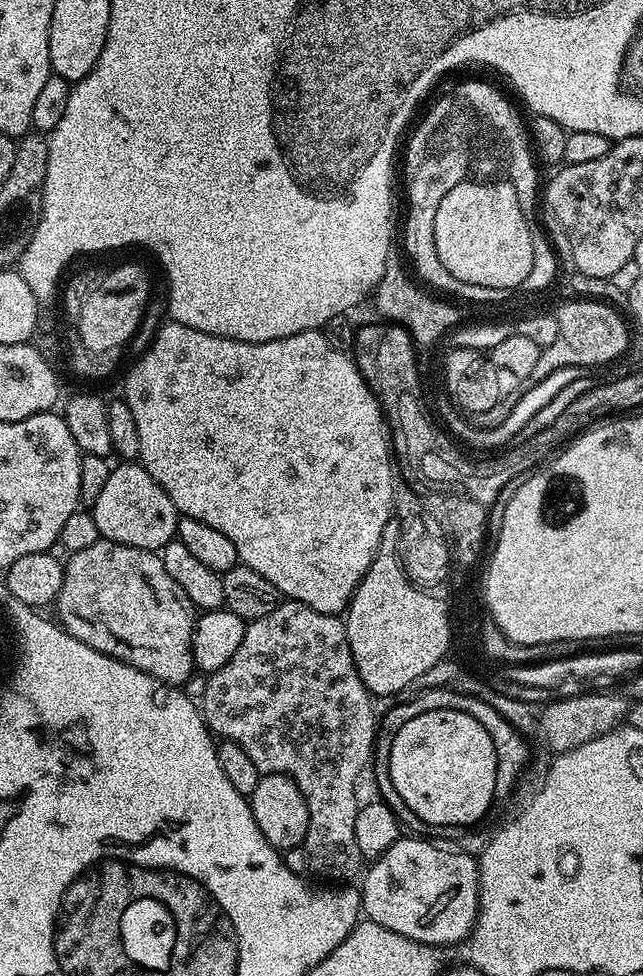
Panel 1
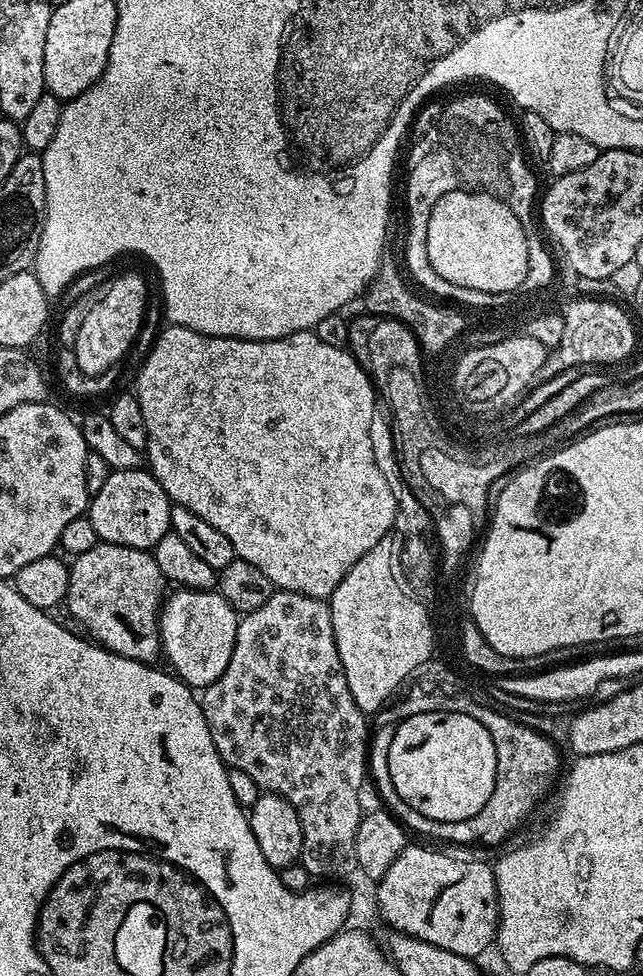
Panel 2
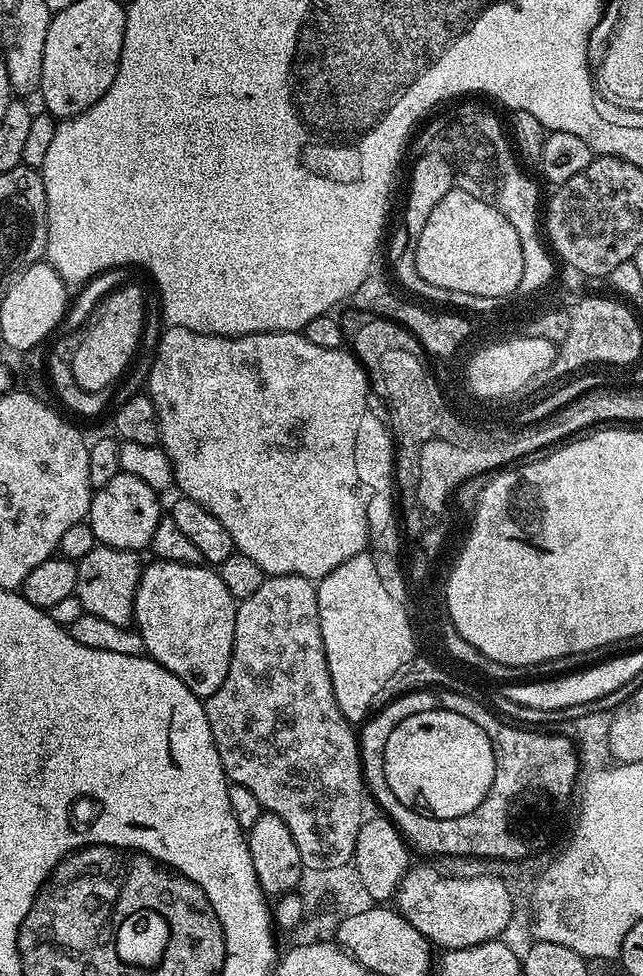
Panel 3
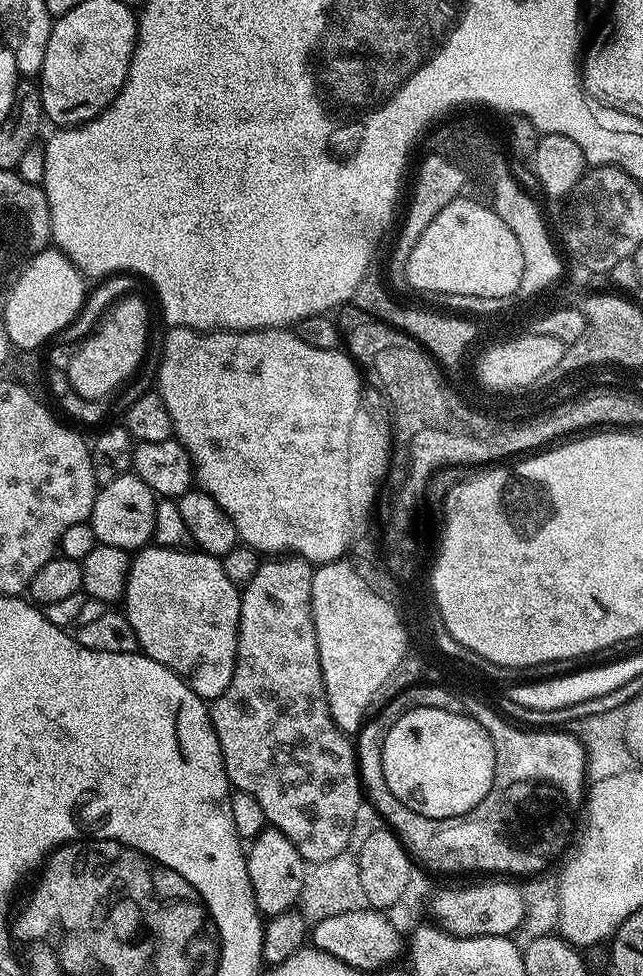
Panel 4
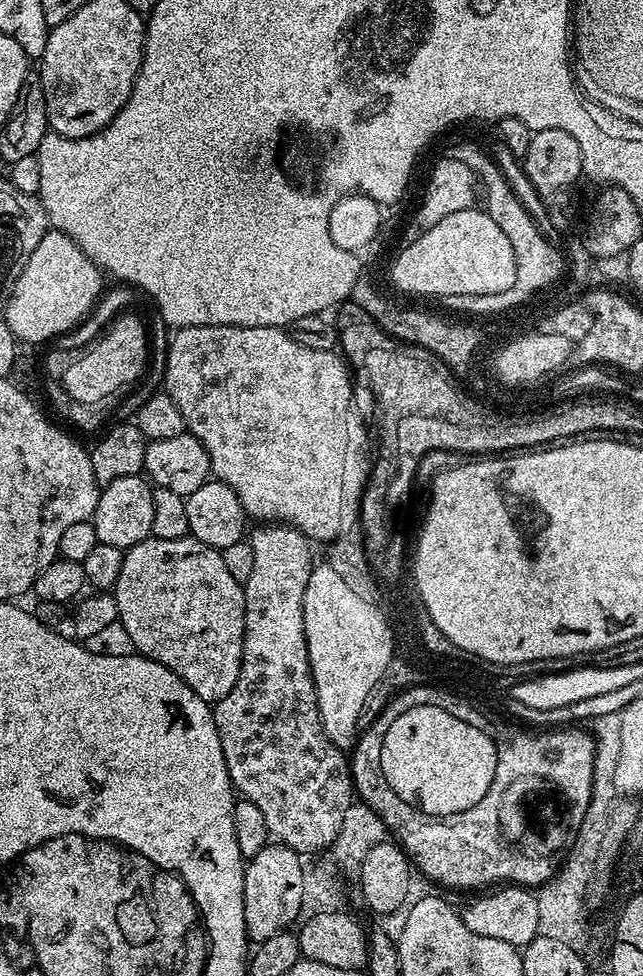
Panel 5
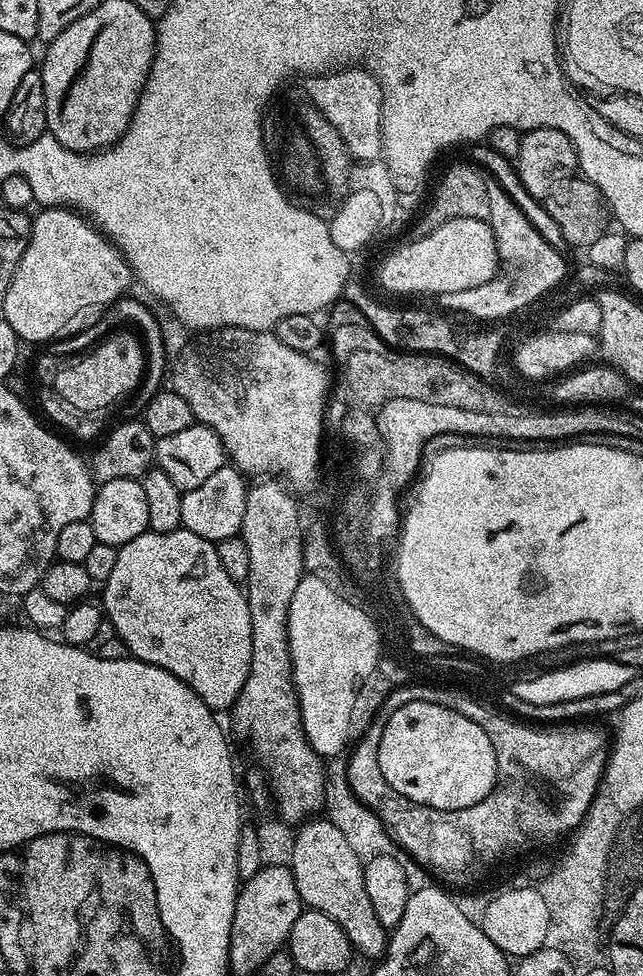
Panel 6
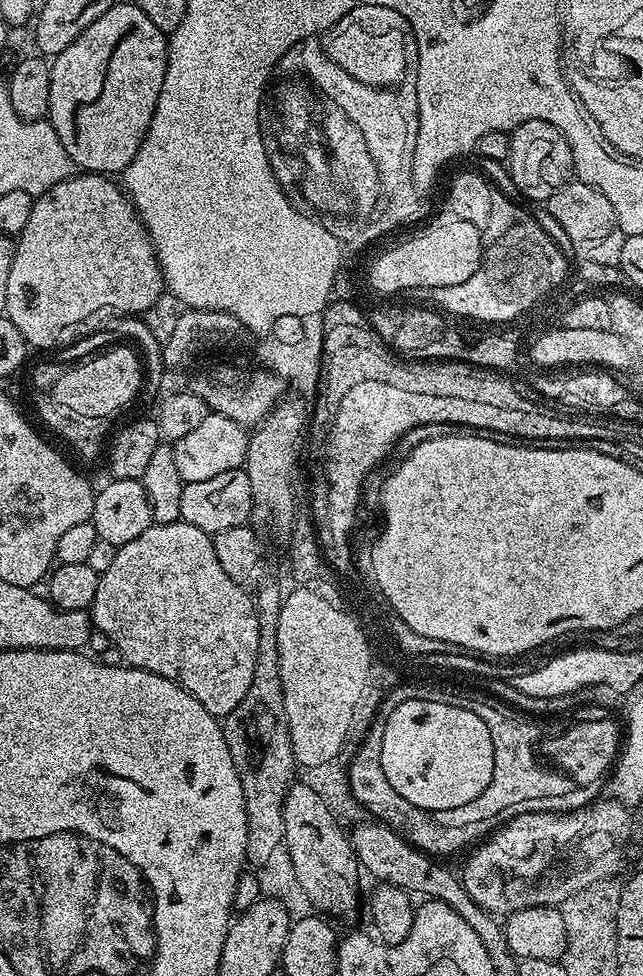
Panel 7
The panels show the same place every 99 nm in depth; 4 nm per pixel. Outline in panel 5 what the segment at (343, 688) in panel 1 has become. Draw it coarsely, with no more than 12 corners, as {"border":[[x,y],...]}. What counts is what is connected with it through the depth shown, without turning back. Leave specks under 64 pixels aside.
{"border":[[250,536],[238,682],[212,717],[233,789],[301,854],[354,785],[304,633],[314,559]]}

